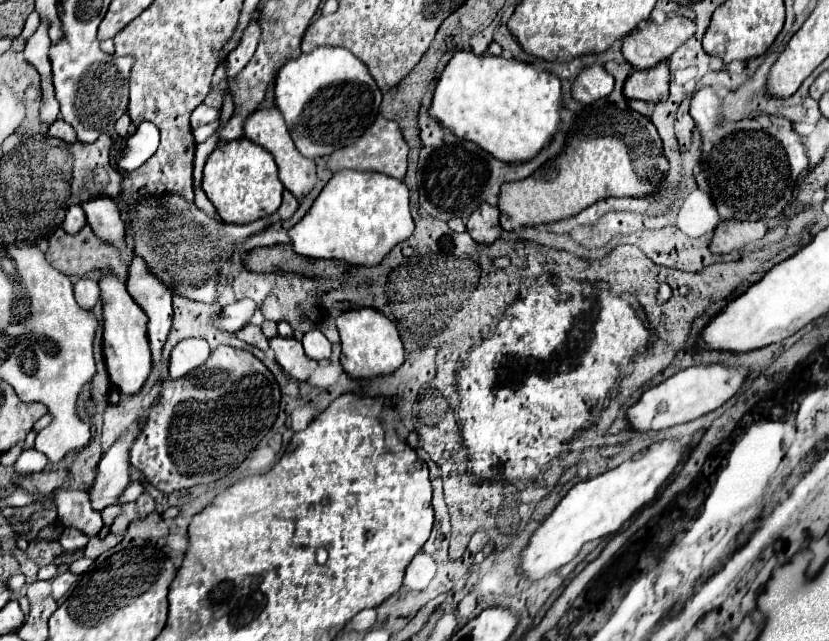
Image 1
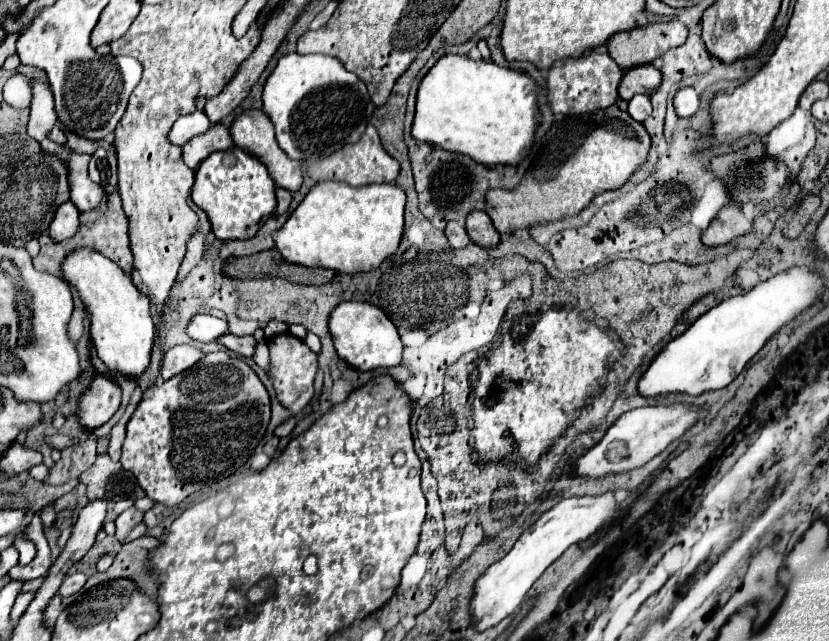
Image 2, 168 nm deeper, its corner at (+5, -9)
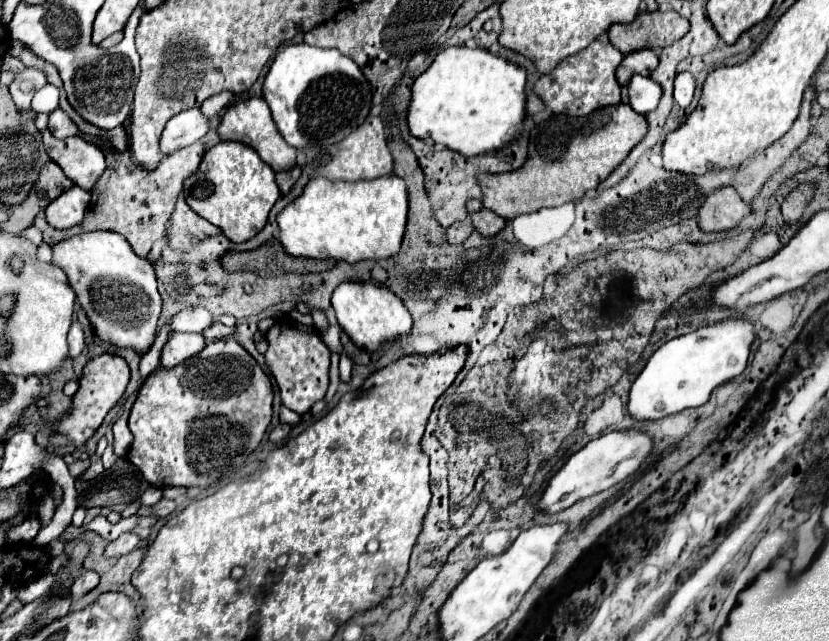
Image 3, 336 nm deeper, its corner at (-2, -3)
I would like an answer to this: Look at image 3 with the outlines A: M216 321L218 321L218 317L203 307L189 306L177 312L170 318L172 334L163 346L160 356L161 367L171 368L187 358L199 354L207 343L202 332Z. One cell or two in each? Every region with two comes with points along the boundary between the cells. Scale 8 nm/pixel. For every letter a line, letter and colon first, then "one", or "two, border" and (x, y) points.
A: two, border (172, 332), (189, 331), (201, 333)

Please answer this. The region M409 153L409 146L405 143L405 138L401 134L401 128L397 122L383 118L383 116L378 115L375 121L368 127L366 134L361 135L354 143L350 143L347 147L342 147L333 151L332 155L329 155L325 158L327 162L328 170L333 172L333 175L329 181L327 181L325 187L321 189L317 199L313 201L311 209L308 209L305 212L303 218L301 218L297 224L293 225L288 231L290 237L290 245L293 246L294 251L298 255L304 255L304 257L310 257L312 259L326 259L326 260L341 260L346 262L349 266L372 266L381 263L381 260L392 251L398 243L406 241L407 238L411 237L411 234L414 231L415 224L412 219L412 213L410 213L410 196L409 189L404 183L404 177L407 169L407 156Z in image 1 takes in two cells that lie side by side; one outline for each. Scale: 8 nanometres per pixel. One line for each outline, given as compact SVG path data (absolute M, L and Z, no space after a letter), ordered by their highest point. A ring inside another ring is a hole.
M378 115L371 127L366 130L366 134L361 135L347 147L333 151L333 154L329 155L325 160L327 162L326 167L331 172L353 169L361 172L384 173L388 177L404 180L408 167L408 153L409 146L405 143L405 138L401 134L398 123Z
M333 172L311 209L289 229L290 245L298 255L312 259L341 260L349 266L377 265L414 231L409 192L404 180L384 173Z

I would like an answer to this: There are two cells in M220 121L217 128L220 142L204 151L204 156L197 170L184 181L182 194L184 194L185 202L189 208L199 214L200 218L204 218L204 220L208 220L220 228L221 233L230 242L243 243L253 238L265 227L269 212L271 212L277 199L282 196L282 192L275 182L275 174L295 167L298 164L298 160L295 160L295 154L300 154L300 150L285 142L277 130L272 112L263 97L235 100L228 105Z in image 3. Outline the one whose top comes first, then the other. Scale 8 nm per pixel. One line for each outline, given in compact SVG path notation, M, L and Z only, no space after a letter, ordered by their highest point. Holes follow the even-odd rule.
M248 97L245 100L235 100L228 105L220 121L217 128L220 141L237 141L246 146L251 146L251 149L255 150L263 162L271 166L275 173L289 170L298 164L298 160L295 160L295 154L300 154L300 150L285 142L283 136L277 130L272 112L263 97Z
M220 141L204 151L204 156L197 170L184 181L182 194L184 194L185 202L189 208L199 214L200 218L204 218L220 228L221 233L230 242L243 243L263 230L268 222L269 212L277 199L282 196L282 192L275 182L275 174L271 166L263 162L259 154L251 149L251 146L237 141Z

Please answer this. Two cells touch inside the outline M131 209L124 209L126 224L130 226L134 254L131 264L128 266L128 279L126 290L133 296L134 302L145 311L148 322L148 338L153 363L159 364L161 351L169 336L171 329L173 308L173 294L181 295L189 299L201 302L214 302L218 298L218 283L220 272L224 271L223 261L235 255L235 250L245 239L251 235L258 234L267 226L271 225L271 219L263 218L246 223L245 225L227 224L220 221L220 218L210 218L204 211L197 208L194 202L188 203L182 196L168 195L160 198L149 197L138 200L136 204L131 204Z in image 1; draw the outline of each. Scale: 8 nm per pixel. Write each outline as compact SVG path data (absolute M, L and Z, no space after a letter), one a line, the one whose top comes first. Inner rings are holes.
M168 195L160 198L149 197L138 200L136 204L131 204L131 209L124 209L126 224L130 226L134 254L144 259L146 266L153 271L165 286L170 288L176 295L181 295L189 299L201 302L214 302L218 298L218 283L220 272L224 271L223 261L235 255L235 250L245 239L251 235L258 234L267 226L271 225L271 219L263 218L246 223L245 225L227 224L220 221L220 218L210 218L204 211L197 208L194 202L188 203L182 196Z
M133 254L125 282L126 290L129 290L134 302L145 311L146 318L149 318L148 338L152 360L159 364L162 348L171 329L174 293L150 271L144 259L137 254Z

